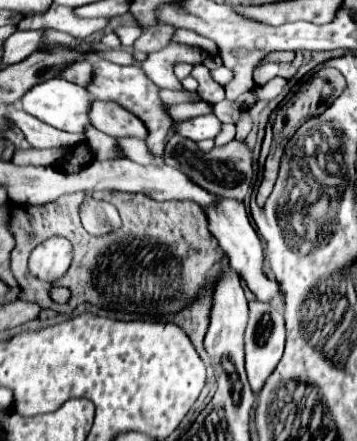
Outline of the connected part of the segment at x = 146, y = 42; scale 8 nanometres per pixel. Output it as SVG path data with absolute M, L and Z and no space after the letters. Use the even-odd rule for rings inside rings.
M159 24L157 28L147 28L143 30L143 34L135 40L133 48L139 50L139 52L145 52L145 54L151 54L151 52L157 52L161 48L165 48L173 36L175 28L169 26L169 24Z

